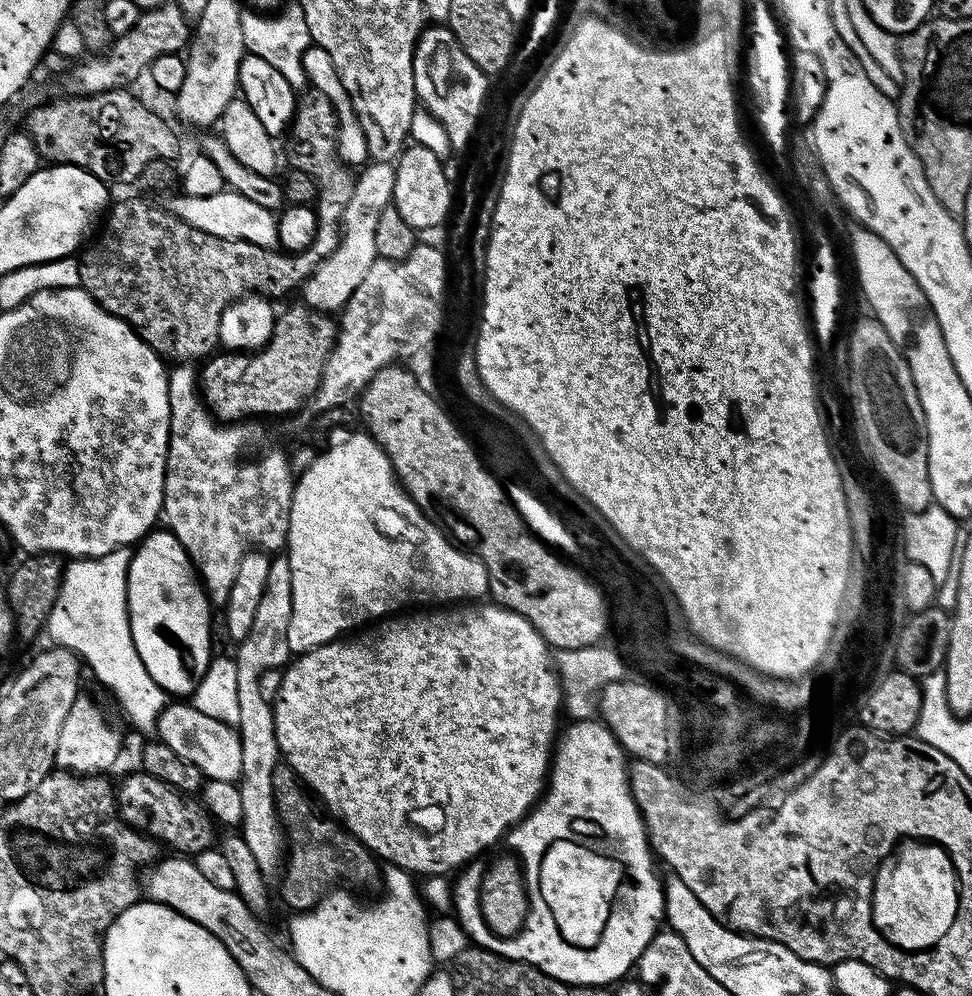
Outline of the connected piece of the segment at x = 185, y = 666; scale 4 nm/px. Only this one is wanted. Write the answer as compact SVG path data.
M153 530L139 541L138 547L133 551L132 562L128 567L128 625L130 626L130 634L134 638L134 646L142 658L144 668L148 672L148 680L151 683L156 683L160 688L165 688L168 692L192 692L195 688L197 691L198 685L205 679L208 666L214 657L214 651L212 651L212 608L208 605L208 596L204 593L204 588L200 583L202 583L201 577L188 556L188 551L180 545L180 539L173 532Z

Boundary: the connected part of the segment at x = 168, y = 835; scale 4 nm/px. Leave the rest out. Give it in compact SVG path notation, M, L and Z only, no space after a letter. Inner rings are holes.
M147 774L139 775L128 776L118 784L118 811L131 828L146 829L147 835L157 841L165 840L170 847L177 848L180 851L177 853L180 854L195 854L213 847L217 839L216 832L212 829L214 817L199 799L191 800L191 795L161 780Z

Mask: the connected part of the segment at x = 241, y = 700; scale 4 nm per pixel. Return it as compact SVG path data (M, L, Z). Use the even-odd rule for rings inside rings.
M280 554L280 557L275 557L272 560L272 565L270 566L270 574L266 577L266 590L262 590L262 602L258 602L258 611L254 614L254 626L250 626L250 634L246 634L244 640L239 641L238 647L240 648L237 652L234 652L234 659L237 664L238 672L238 707L239 707L239 723L238 731L240 733L240 741L242 742L242 752L243 752L243 768L242 774L238 781L238 802L240 798L240 812L244 815L244 829L242 829L242 835L244 840L250 846L251 852L254 854L254 858L258 858L258 866L263 870L265 877L272 878L272 875L276 871L281 871L282 865L285 863L286 856L286 833L284 826L281 823L280 815L276 812L276 790L274 788L274 774L277 768L281 767L282 757L280 755L280 747L278 746L278 734L274 730L274 714L272 713L272 704L261 697L261 691L258 687L258 680L261 678L262 674L266 673L266 670L271 668L281 668L283 669L285 665L289 663L290 657L293 655L290 650L290 642L288 641L288 631L290 630L290 622L292 621L292 575L290 574L290 562L288 561L287 555Z

